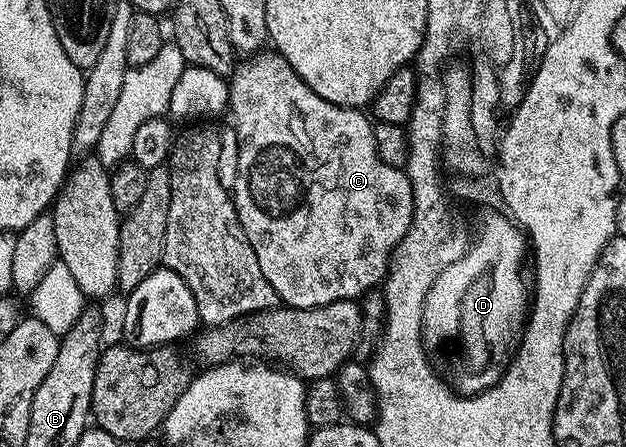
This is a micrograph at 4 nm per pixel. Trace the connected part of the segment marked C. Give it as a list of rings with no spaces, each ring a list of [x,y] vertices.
[[[260,51],[236,64],[235,72],[229,78],[230,84],[230,116],[235,116],[233,126],[240,145],[237,158],[237,181],[233,190],[235,210],[241,219],[241,227],[257,255],[257,263],[261,263],[261,275],[269,279],[269,287],[279,296],[284,306],[292,309],[308,309],[321,307],[334,301],[354,301],[362,298],[370,289],[382,286],[387,269],[391,265],[391,252],[405,239],[405,231],[409,231],[413,219],[413,187],[409,183],[406,172],[397,167],[389,167],[377,155],[375,142],[375,125],[370,116],[366,117],[363,109],[346,109],[337,103],[329,103],[329,99],[321,99],[313,87],[309,87],[293,71],[293,67],[283,56],[274,51]]]

